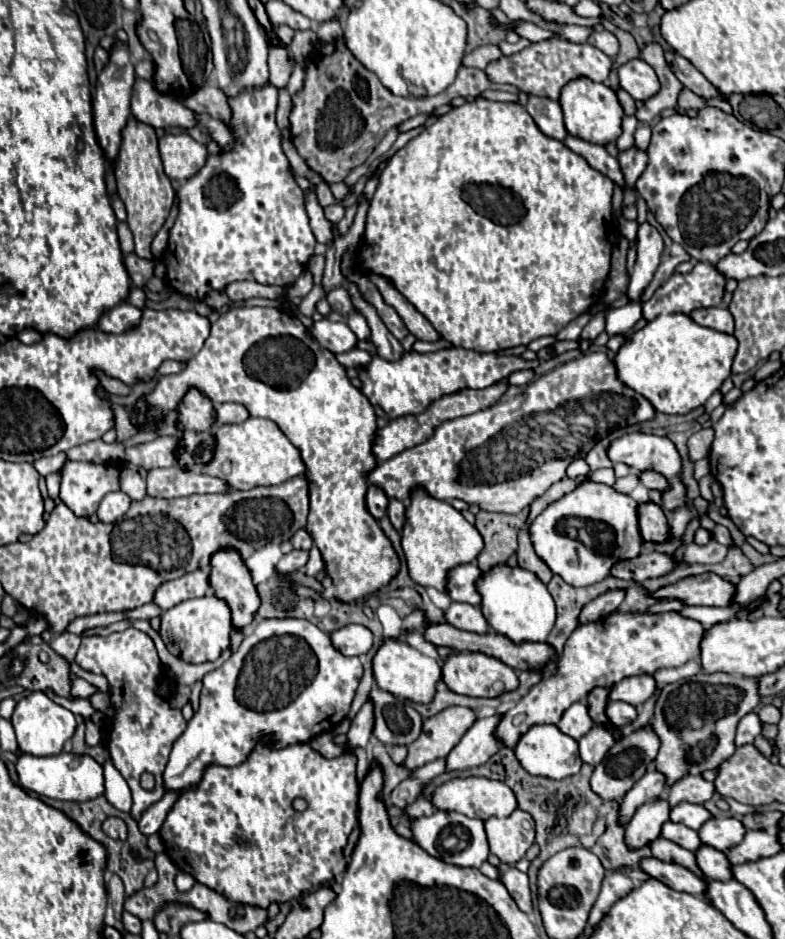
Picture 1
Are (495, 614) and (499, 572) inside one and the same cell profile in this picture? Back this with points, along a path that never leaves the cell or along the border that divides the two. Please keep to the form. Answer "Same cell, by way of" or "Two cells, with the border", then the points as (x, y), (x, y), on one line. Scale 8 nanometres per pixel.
Same cell, by way of (499, 593)

